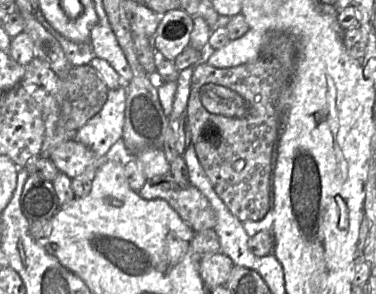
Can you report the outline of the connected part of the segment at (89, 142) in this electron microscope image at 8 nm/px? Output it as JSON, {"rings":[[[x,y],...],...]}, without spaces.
{"rings":[[[126,84],[118,89],[109,90],[102,110],[75,133],[74,139],[89,148],[99,159],[105,158],[111,148],[123,140],[126,98]]]}

